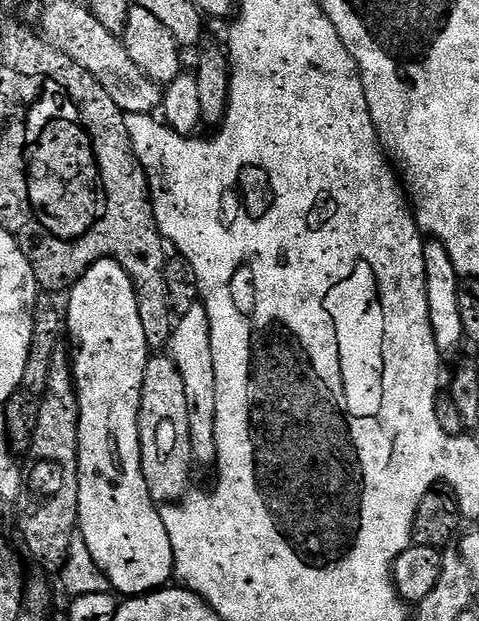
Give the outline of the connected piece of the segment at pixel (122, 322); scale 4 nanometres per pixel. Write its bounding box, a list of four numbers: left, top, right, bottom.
[65,260,175,598]

